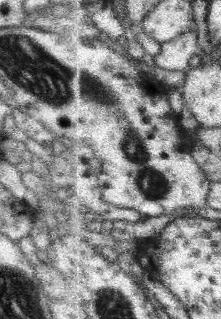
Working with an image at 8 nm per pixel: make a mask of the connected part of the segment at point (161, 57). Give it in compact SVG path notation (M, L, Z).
M193 28L175 41L162 45L161 52L154 58L154 64L164 70L187 72L196 63L198 54L203 54L203 51L198 46L197 29Z

